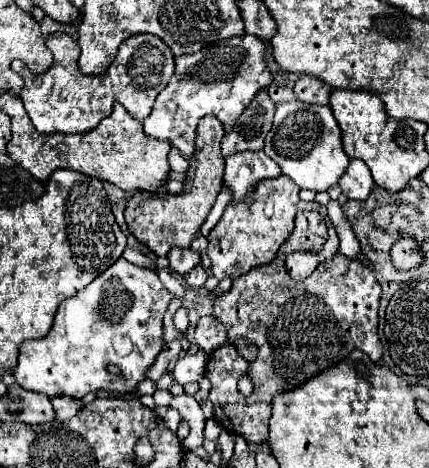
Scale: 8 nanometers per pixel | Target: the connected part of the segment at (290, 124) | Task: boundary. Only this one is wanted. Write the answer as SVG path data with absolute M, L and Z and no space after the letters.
M300 101L280 103L274 113L272 129L266 135L264 153L278 163L300 189L328 191L344 175L350 157L344 153L340 127L328 105L306 105Z

